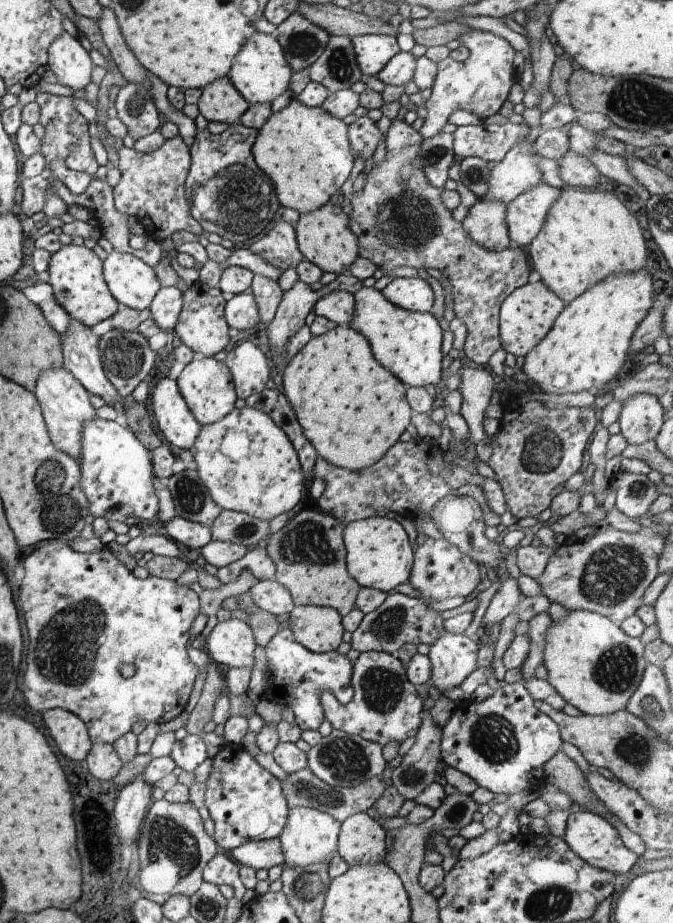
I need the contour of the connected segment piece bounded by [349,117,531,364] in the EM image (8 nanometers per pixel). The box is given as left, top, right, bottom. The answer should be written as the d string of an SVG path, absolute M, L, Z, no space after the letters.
M395 117L386 134L386 159L380 166L374 166L364 183L356 187L352 201L353 211L349 215L349 227L357 236L359 254L370 259L384 270L396 266L412 266L416 270L436 268L452 283L455 316L467 326L465 356L476 364L487 364L490 356L501 348L499 333L499 310L504 299L518 287L528 283L530 263L528 254L520 246L512 245L503 251L491 251L478 246L465 232L461 223L454 221L441 199L442 190L433 187L424 176L417 156L423 136L404 119Z

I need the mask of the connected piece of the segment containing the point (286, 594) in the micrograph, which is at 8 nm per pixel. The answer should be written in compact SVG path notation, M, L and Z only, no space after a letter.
M275 578L258 581L249 593L254 604L268 615L289 613L295 605L290 591Z

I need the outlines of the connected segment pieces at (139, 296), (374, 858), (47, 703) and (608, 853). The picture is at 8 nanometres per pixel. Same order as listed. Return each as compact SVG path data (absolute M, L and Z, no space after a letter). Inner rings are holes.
M116 250L103 261L103 277L120 304L139 311L149 308L162 287L150 265L130 253Z
M366 811L341 822L337 852L349 866L386 862L388 835Z
M52 539L44 542L40 548L36 548L24 560L25 576L18 584L18 600L20 608L24 612L24 622L28 630L28 650L26 650L26 670L24 680L26 690L24 698L30 708L38 712L44 712L56 707L73 712L79 716L87 726L92 743L106 743L113 745L118 738L130 731L136 722L157 722L158 724L168 722L181 712L184 712L188 698L197 675L197 666L190 660L187 647L192 635L190 628L194 618L201 613L198 594L188 585L180 585L175 580L163 579L149 575L146 579L138 579L132 574L119 559L110 551L108 546L104 549L91 553L79 553L70 548L70 543L62 539ZM123 664L135 666L135 674L124 678L120 673Z
M576 811L565 816L565 833L563 839L566 844L589 865L595 866L597 869L612 871L617 875L628 875L632 866L640 856L636 855L632 850L628 849L617 830L598 813L592 811Z

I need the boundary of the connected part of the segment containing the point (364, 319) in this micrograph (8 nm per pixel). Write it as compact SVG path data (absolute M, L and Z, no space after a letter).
M363 286L354 295L356 308L348 325L367 338L372 356L406 388L441 384L443 330L436 317L394 306L375 287Z

